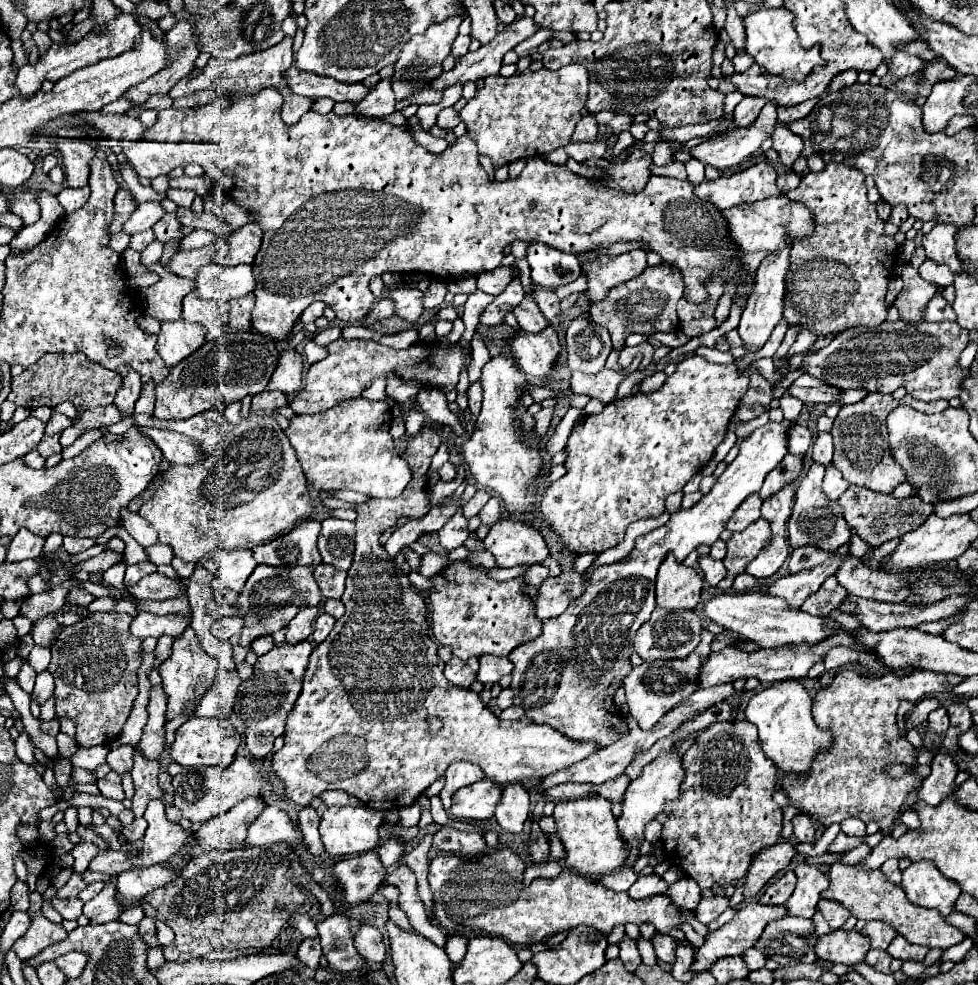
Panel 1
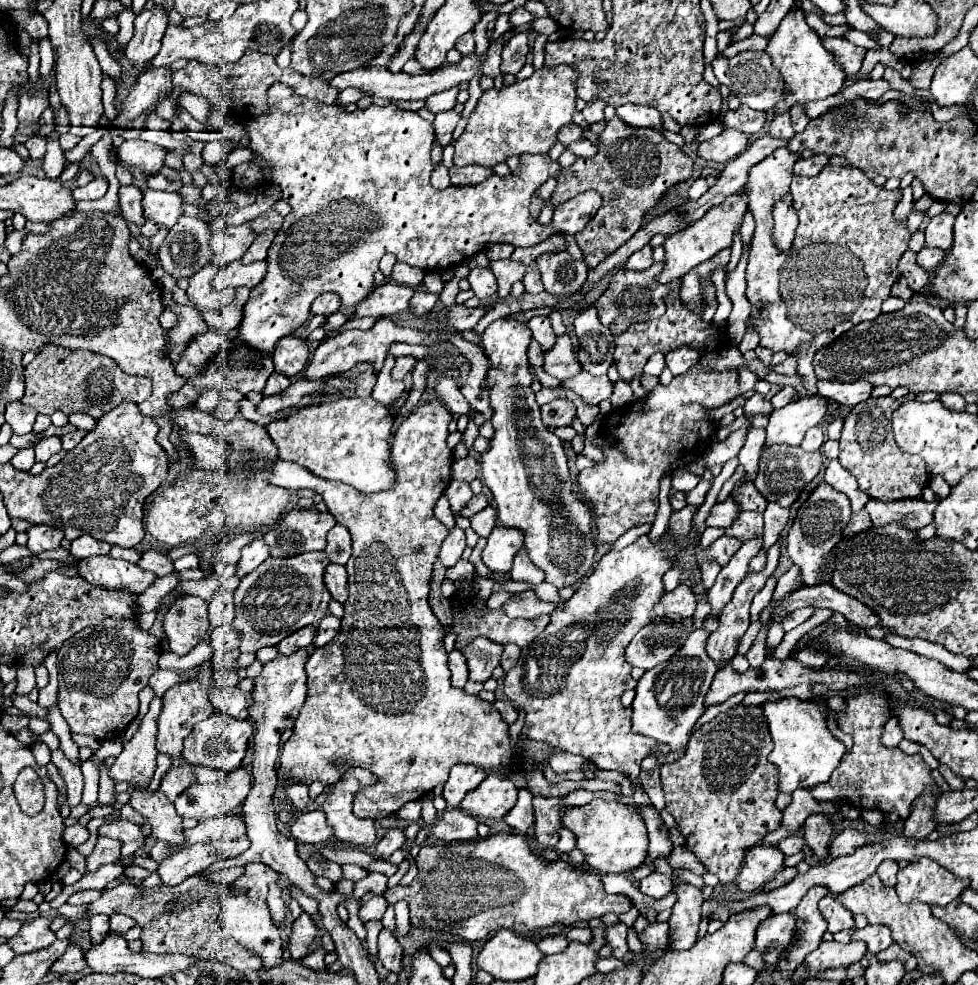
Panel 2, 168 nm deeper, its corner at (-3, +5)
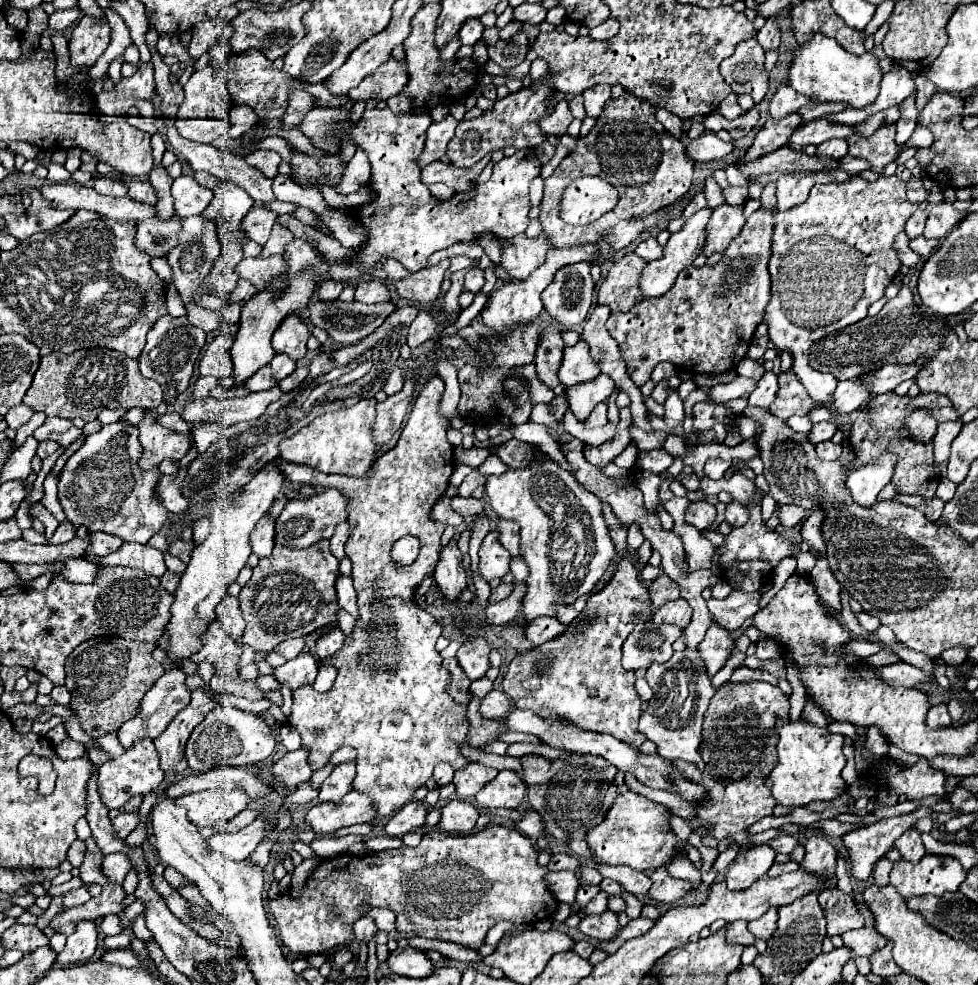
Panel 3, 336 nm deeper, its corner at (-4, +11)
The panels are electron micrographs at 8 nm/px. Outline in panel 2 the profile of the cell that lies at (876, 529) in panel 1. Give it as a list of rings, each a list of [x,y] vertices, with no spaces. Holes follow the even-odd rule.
[[[871,498],[863,508],[869,512],[875,528],[895,522],[907,530],[919,530],[931,524],[937,500],[925,502],[923,498],[901,498],[889,502],[889,500]]]

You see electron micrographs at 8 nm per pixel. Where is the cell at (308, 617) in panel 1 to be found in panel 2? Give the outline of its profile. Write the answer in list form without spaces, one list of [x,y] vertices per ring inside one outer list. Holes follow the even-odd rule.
[[[305,626],[305,628],[301,628],[301,630],[289,634],[287,638],[283,638],[283,640],[277,644],[277,648],[279,648],[281,654],[293,654],[293,652],[297,652],[299,648],[309,646],[309,644],[313,642],[313,638],[315,638],[315,626]]]

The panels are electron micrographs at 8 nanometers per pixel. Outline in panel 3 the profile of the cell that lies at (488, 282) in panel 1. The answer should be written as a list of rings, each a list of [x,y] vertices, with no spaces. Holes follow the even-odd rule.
[[[474,268],[464,278],[464,292],[478,292],[484,286],[484,272],[480,268]]]

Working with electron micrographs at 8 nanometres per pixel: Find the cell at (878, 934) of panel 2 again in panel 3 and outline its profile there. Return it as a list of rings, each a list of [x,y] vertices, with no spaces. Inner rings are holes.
[[[858,928],[854,932],[842,934],[844,946],[852,950],[852,960],[858,956],[870,956],[874,950],[886,944],[886,938],[878,934],[874,928]]]

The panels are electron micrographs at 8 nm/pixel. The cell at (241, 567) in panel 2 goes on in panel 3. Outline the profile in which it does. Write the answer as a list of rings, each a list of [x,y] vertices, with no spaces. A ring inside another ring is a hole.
[[[266,512],[262,516],[262,520],[258,522],[254,536],[250,536],[250,544],[252,544],[252,552],[256,552],[260,558],[266,558],[266,556],[272,554],[272,548],[274,548],[274,518],[270,516],[270,512]]]

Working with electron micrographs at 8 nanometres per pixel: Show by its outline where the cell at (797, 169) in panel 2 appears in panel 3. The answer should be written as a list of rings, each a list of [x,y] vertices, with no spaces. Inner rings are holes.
[[[826,140],[826,142],[820,144],[818,150],[816,150],[818,156],[834,156],[834,160],[844,158],[846,152],[848,152],[846,140]]]

